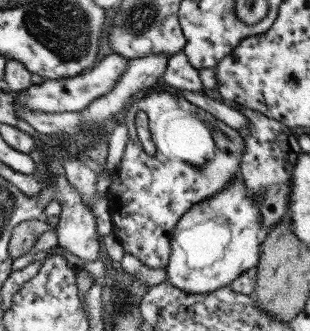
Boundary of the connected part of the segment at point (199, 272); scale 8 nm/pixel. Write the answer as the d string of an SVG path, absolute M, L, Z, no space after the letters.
M234 176L224 190L188 208L170 236L165 282L188 295L206 295L228 287L241 272L255 267L262 244L256 236L260 229L258 203L258 196L246 194L244 178Z

